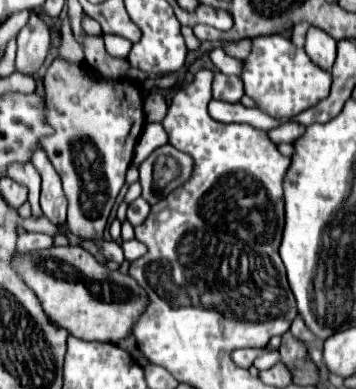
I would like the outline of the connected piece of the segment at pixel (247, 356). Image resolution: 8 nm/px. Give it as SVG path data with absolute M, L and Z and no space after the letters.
M248 348L248 350L234 350L230 356L232 356L232 362L234 362L236 366L240 366L240 368L250 368L252 362L254 362L254 358L256 358L256 354L262 354L262 352L266 352L266 348L264 348L264 350Z

